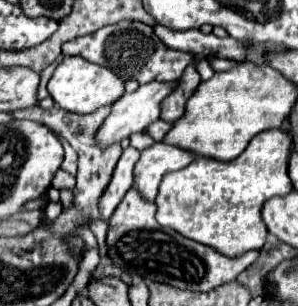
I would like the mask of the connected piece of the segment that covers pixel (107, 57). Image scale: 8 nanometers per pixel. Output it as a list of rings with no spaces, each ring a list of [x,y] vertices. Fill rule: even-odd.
[[[122,21],[122,23],[106,25],[106,27],[98,29],[94,35],[86,35],[86,37],[68,41],[62,45],[62,55],[78,55],[96,65],[108,67],[122,81],[146,79],[146,83],[180,79],[184,69],[192,63],[190,53],[182,53],[182,51],[174,51],[174,49],[166,47],[154,35],[154,29],[140,21]]]

